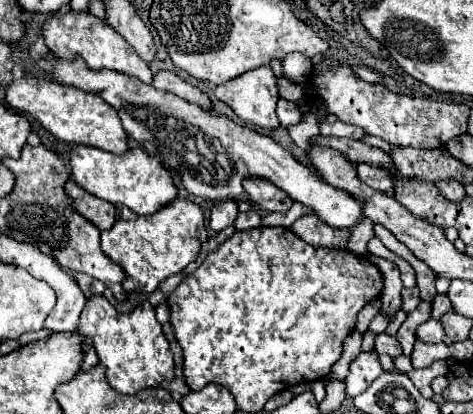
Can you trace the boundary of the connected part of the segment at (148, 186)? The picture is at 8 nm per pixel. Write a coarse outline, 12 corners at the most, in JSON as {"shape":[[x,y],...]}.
{"shape":[[77,145],[73,181],[113,205],[153,215],[179,195],[141,147],[113,155]]}

